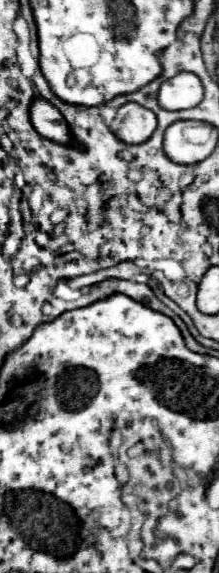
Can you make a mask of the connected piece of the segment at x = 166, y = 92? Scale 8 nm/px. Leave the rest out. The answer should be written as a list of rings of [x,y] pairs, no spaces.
[[[181,72],[161,84],[157,100],[161,108],[173,112],[193,108],[203,100],[203,84],[195,74]]]

